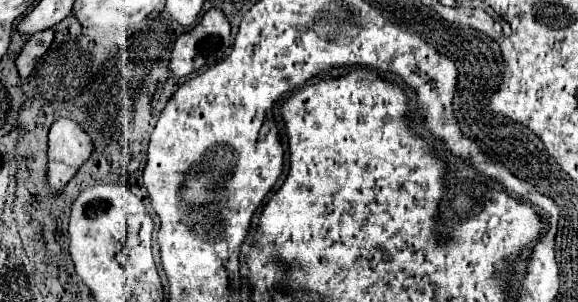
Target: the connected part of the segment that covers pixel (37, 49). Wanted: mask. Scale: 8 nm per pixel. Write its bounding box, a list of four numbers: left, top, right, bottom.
[16,28,54,80]

